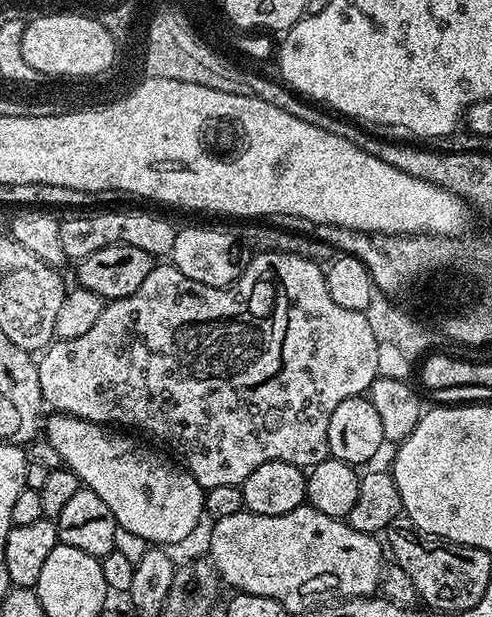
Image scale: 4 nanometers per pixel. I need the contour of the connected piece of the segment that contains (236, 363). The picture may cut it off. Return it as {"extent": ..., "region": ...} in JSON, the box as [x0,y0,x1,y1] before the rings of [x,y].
{"extent":[37,251,380,490],"region":[[[260,251],[253,256],[255,257],[252,260],[250,257],[238,280],[225,288],[193,282],[193,278],[185,278],[185,274],[181,274],[181,270],[177,270],[170,262],[156,263],[149,278],[145,278],[145,282],[141,282],[141,286],[137,286],[133,294],[104,303],[101,318],[97,318],[95,325],[86,334],[81,334],[81,338],[56,339],[47,345],[37,360],[44,405],[56,413],[76,416],[94,424],[122,426],[127,430],[140,428],[141,431],[164,440],[169,447],[176,448],[183,455],[182,463],[187,471],[193,474],[195,481],[205,490],[230,484],[242,486],[245,478],[249,478],[249,474],[253,474],[257,466],[265,466],[265,462],[280,460],[309,470],[314,464],[328,459],[329,418],[333,418],[333,410],[337,410],[337,406],[341,406],[345,398],[364,395],[377,379],[377,350],[380,340],[374,336],[365,312],[345,310],[345,306],[337,306],[337,302],[333,302],[324,269],[318,263],[287,252]]]}

